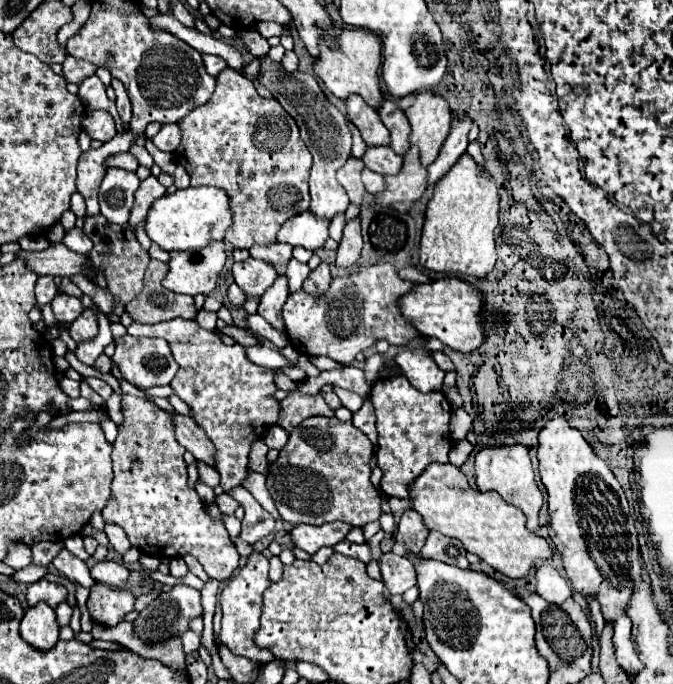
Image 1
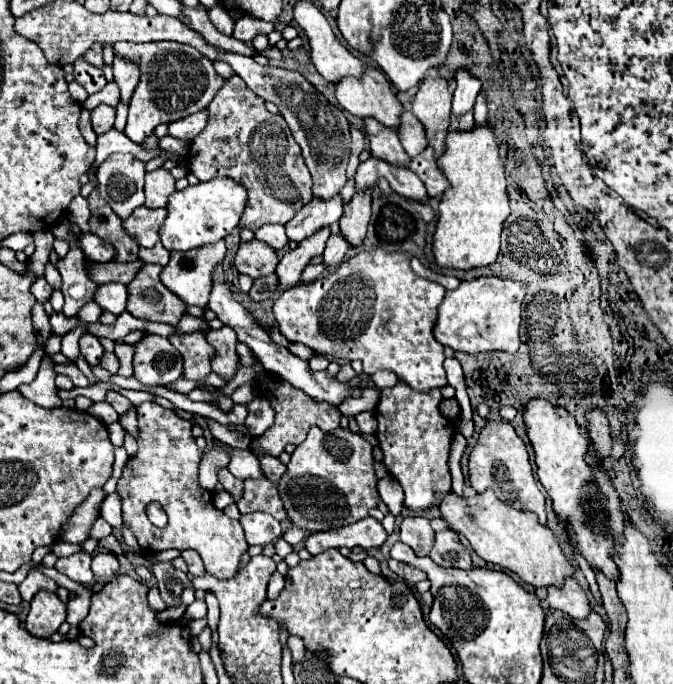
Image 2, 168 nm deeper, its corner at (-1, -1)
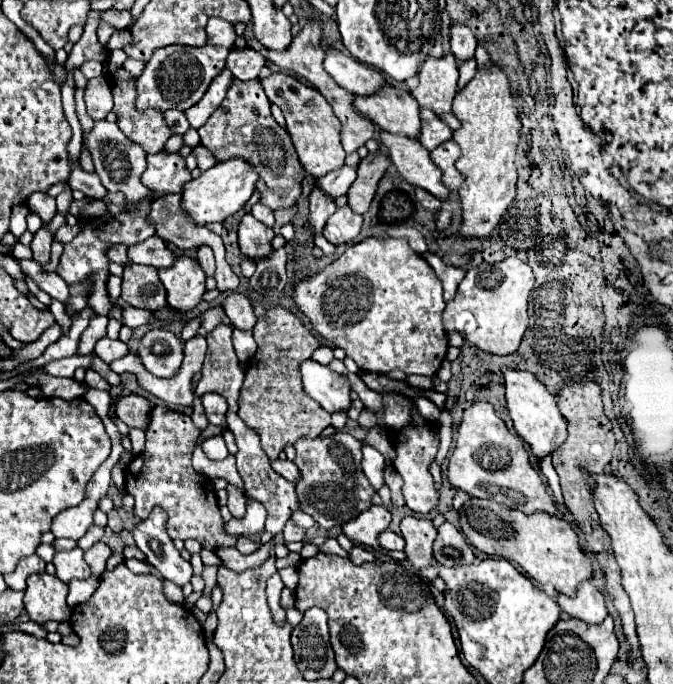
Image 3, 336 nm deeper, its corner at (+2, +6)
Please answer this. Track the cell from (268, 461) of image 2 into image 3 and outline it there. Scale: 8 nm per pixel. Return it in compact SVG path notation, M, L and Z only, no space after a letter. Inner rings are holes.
M272 460L272 468L280 474L280 476L284 476L286 480L290 480L290 482L296 482L298 480L298 468L296 468L296 464L294 462L290 462L290 460Z

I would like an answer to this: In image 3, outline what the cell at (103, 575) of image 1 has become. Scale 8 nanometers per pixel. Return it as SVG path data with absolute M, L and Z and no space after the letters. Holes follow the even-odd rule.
M96 542L92 548L88 548L84 552L84 560L86 560L86 564L90 566L90 570L92 570L92 574L96 578L102 574L104 566L106 566L106 560L110 558L110 554L112 554L112 550L104 542Z

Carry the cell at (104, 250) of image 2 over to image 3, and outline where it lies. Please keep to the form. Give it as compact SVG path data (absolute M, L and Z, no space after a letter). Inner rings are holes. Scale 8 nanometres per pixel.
M114 244L112 248L108 248L108 250L106 250L108 260L110 260L110 262L116 262L116 264L126 266L126 264L128 264L128 260L126 260L126 248L128 248L128 246L124 246L124 244Z

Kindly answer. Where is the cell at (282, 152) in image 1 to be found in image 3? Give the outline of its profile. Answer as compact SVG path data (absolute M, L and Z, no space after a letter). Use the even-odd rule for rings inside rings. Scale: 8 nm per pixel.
M234 78L224 102L214 110L208 122L198 128L198 134L200 144L212 152L216 162L242 158L258 172L260 178L256 182L256 192L260 194L260 204L268 206L270 210L292 208L296 204L302 194L304 168L298 160L288 130L284 130L270 114L268 96L258 80L242 82Z

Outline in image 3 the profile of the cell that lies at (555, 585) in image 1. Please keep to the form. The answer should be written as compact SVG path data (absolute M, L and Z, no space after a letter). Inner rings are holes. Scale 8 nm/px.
M588 580L578 584L574 598L564 596L564 594L558 594L556 596L556 602L562 608L562 612L570 614L572 618L584 620L588 624L598 624L608 614L602 592L598 588L594 588Z

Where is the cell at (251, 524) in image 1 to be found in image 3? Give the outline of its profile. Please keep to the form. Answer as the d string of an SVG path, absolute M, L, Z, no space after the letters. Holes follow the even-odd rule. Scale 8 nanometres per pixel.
M247 499L246 514L242 518L232 518L226 522L225 530L236 536L250 536L264 530L266 522L266 508L254 500Z

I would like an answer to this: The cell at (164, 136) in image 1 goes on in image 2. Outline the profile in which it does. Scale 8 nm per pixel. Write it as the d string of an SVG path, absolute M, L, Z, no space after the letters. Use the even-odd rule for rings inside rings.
M199 111L199 113L193 113L185 119L179 119L177 123L169 123L169 135L171 137L177 137L177 139L193 139L197 137L205 125L207 125L207 115L209 111Z

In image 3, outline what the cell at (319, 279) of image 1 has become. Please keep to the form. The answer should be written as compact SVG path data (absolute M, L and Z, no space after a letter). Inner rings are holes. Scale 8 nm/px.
M348 206L336 210L324 228L324 238L334 246L344 246L360 234L362 216L354 216Z

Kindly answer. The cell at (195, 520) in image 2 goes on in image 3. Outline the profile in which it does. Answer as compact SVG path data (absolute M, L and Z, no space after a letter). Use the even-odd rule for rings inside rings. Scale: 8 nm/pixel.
M152 406L150 422L146 428L146 450L126 468L126 492L134 496L134 512L140 520L146 520L156 504L168 512L166 530L172 540L194 538L202 544L202 548L212 552L220 548L234 548L238 536L230 536L224 530L226 522L218 512L212 480L196 472L190 464L198 434L200 430L192 424L188 414L168 406Z

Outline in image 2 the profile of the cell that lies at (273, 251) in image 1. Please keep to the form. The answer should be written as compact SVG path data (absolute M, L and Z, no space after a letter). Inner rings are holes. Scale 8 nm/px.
M265 225L265 227L259 227L259 229L255 231L255 237L257 237L259 241L269 243L275 251L283 249L283 247L289 243L283 225Z

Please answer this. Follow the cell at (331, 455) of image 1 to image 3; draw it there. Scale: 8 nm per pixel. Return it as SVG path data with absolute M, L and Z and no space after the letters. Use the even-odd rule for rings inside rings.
M336 432L332 436L300 438L296 440L294 464L300 470L300 480L296 482L296 494L300 510L310 514L322 528L342 526L344 522L356 518L360 512L370 508L370 498L374 494L370 482L362 472L362 440Z

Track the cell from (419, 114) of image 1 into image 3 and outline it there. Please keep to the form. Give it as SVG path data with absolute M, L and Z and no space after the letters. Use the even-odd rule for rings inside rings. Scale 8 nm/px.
M448 54L444 58L428 58L420 72L420 84L412 90L412 96L418 100L420 108L430 108L442 122L446 122L452 130L460 124L452 116L452 100L456 96L458 82L458 66L454 64L454 56Z

